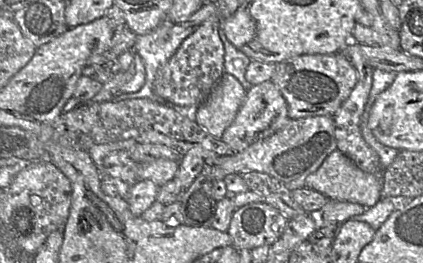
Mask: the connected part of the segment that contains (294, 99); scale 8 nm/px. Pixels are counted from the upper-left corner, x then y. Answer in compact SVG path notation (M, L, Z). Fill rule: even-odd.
M342 53L300 55L277 64L271 79L288 105L290 119L333 116L350 95L357 82L357 72Z

